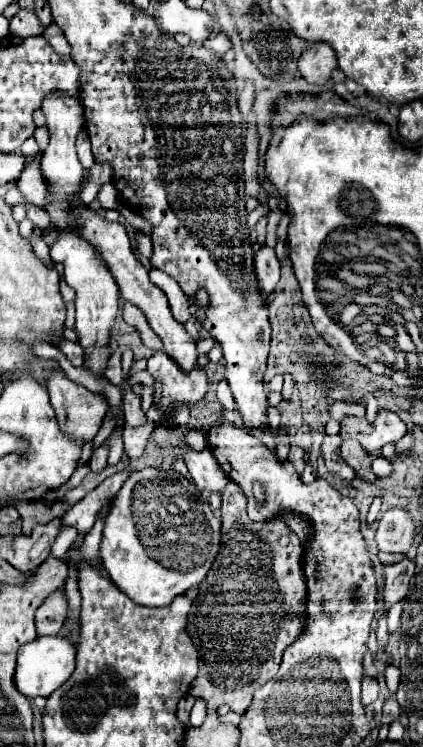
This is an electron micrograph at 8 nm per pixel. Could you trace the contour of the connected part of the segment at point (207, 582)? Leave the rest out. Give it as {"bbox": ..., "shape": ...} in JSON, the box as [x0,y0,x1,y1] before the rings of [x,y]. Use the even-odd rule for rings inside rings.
{"bbox":[188,482,306,714],"shape":[[[230,482],[222,494],[222,534],[216,560],[200,584],[200,592],[188,614],[188,634],[200,654],[200,672],[192,682],[190,694],[204,698],[208,710],[216,710],[228,704],[232,712],[244,714],[252,702],[252,694],[268,678],[272,678],[280,666],[284,650],[300,636],[300,622],[292,618],[296,614],[296,598],[306,594],[306,578],[300,564],[302,546],[300,540],[280,520],[252,522],[246,514],[246,496]]]}

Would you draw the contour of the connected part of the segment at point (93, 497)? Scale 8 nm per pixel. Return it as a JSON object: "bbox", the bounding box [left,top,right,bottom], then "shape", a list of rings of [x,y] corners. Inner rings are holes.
{"bbox":[62,472,126,532],"shape":[[[118,472],[106,478],[102,484],[98,484],[92,492],[88,492],[82,500],[78,500],[64,512],[62,526],[74,526],[78,532],[88,532],[94,526],[100,508],[114,498],[114,494],[122,488],[126,478],[126,472]]]}

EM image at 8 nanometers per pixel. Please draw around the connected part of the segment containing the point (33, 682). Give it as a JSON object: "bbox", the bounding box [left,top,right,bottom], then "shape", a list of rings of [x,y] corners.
{"bbox":[14,636,76,698],"shape":[[[42,636],[42,638],[36,638],[36,640],[24,644],[18,650],[18,666],[16,666],[14,684],[16,684],[18,692],[26,698],[34,698],[34,696],[48,698],[58,686],[62,686],[72,676],[74,666],[76,666],[76,648],[68,638]]]}

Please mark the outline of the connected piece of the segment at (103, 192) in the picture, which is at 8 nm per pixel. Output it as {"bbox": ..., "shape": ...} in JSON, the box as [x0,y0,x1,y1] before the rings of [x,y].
{"bbox":[96,182,120,210],"shape":[[[112,182],[104,184],[104,186],[100,188],[100,192],[98,192],[98,198],[96,198],[96,200],[100,202],[102,210],[108,210],[108,208],[118,208],[120,200],[118,200],[118,190],[116,190],[116,186],[114,186]]]}

